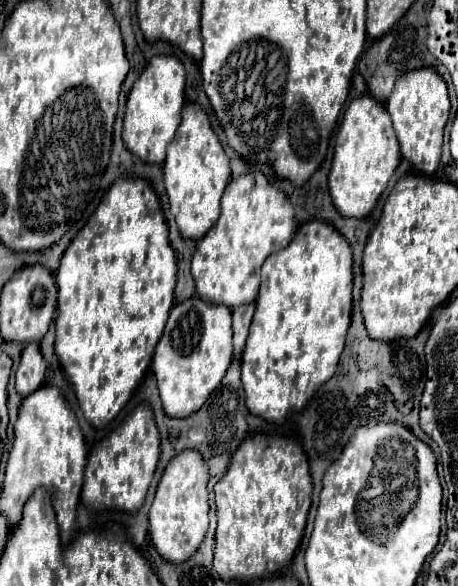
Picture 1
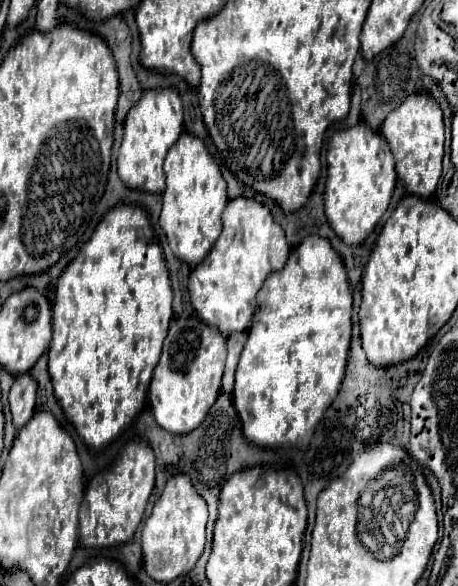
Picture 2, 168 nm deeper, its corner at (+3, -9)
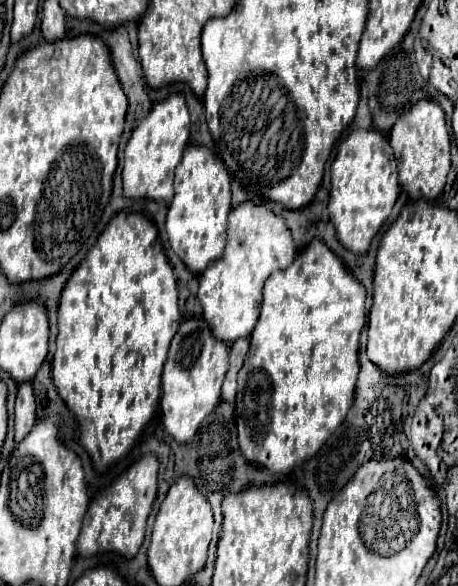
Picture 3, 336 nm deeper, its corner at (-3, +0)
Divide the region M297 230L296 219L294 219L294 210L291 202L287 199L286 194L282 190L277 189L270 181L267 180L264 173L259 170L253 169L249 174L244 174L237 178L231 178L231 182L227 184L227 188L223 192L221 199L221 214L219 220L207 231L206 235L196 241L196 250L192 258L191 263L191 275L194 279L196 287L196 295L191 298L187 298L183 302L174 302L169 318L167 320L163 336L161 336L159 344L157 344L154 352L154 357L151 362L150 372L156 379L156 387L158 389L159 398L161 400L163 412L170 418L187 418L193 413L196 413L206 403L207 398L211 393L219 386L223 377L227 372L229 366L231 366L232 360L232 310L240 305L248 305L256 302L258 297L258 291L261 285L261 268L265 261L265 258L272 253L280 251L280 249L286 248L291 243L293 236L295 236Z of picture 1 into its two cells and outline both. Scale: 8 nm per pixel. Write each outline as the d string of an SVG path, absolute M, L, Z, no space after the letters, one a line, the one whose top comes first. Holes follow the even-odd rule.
M253 169L249 174L244 174L237 178L231 178L231 182L227 184L227 188L223 192L221 199L221 214L219 220L207 231L206 235L196 241L196 250L192 258L191 263L191 275L194 279L196 287L196 295L203 298L203 301L207 303L212 303L213 305L224 305L225 307L237 308L240 305L248 305L256 302L258 297L258 291L261 285L261 268L265 261L265 258L272 253L280 251L280 249L286 248L289 243L291 243L293 236L295 236L297 230L296 219L294 219L294 210L292 208L291 202L287 199L286 194L282 190L277 189L270 181L267 180L264 173L259 170Z
M198 295L174 302L149 370L156 379L162 409L167 417L187 418L199 411L225 377L232 360L232 310L224 305L207 303Z

